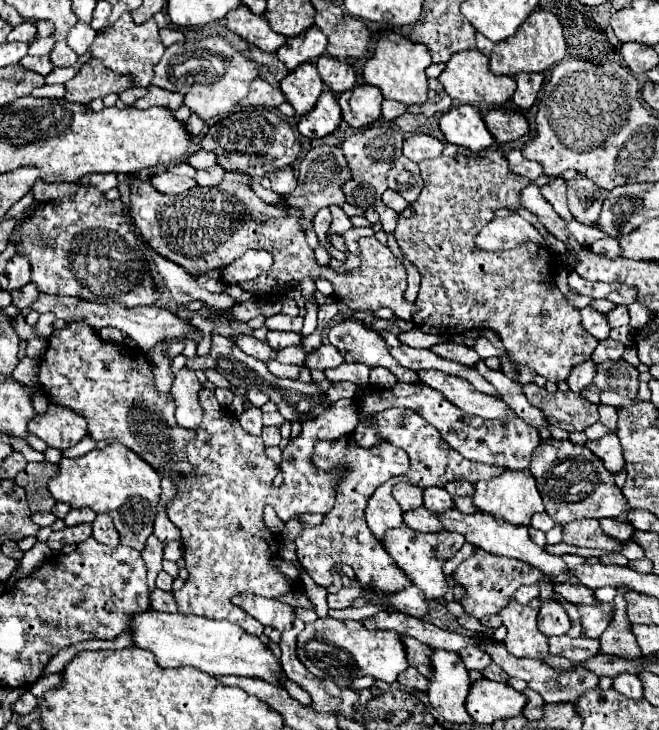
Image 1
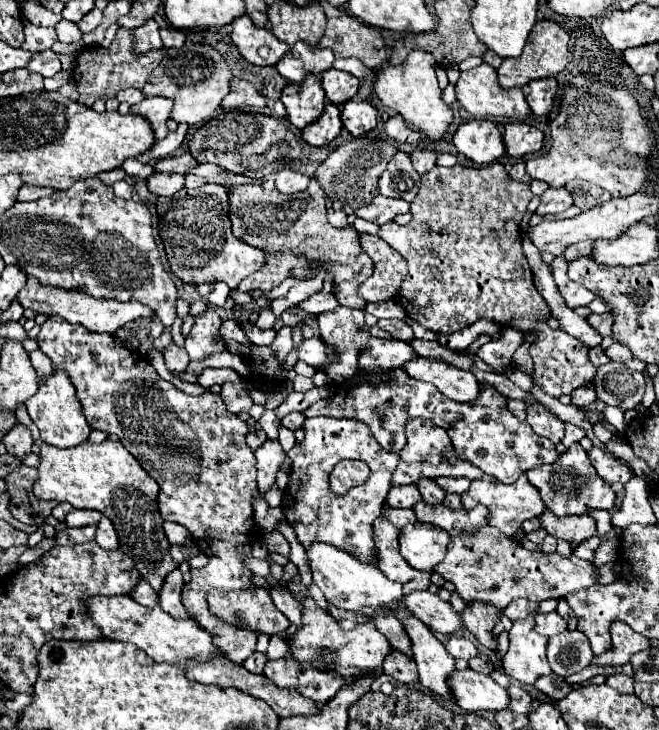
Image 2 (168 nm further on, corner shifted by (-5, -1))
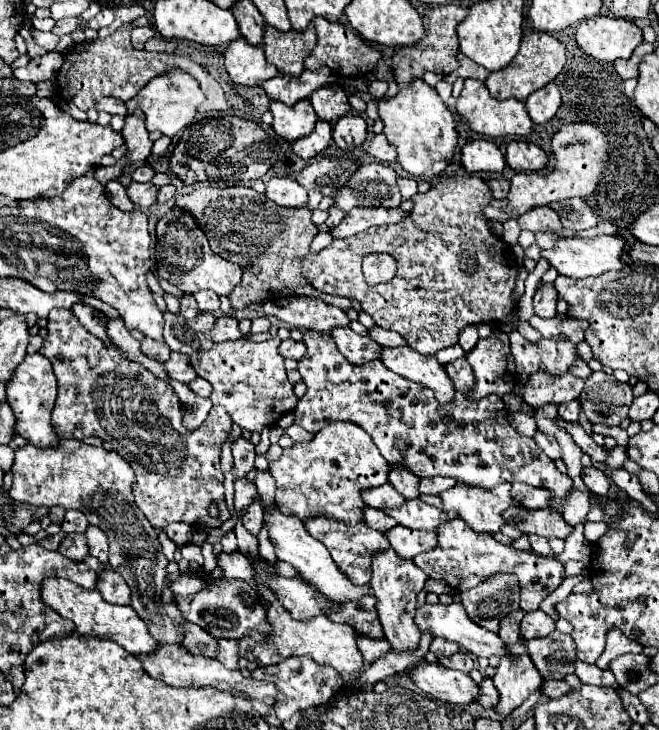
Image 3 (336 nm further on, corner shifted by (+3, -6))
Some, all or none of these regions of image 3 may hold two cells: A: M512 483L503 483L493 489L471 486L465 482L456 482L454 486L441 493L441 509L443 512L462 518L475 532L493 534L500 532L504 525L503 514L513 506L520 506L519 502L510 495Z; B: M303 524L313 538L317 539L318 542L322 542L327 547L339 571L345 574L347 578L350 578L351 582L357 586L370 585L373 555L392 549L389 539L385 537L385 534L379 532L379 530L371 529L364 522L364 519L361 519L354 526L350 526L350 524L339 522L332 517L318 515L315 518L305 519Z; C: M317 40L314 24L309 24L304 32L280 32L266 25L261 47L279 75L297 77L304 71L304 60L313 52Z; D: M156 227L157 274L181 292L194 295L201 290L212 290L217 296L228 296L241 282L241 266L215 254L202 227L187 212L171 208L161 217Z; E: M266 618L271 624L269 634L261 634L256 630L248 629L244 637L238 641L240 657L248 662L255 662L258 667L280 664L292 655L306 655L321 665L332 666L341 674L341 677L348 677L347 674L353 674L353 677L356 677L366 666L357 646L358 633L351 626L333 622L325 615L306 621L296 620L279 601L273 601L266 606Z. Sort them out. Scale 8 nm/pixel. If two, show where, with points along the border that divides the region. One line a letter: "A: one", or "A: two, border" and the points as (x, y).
A: one
B: one
C: one
D: one
E: one

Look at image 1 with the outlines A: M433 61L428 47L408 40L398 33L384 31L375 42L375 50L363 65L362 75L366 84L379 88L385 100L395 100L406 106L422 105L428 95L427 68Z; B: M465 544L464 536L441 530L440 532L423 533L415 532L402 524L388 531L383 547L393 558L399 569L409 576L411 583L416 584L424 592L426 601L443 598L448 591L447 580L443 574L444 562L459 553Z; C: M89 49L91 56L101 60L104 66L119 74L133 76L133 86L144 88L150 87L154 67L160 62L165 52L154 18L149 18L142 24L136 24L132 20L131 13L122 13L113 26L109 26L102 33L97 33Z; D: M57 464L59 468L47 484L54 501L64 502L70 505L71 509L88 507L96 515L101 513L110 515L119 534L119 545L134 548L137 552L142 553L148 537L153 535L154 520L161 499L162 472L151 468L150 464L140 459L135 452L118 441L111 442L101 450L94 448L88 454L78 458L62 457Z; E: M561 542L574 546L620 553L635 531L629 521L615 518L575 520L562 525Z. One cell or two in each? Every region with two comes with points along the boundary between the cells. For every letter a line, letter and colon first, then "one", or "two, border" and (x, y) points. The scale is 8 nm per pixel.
A: one
B: one
C: one
D: one
E: two, border (599, 521), (601, 530), (606, 535), (625, 544)

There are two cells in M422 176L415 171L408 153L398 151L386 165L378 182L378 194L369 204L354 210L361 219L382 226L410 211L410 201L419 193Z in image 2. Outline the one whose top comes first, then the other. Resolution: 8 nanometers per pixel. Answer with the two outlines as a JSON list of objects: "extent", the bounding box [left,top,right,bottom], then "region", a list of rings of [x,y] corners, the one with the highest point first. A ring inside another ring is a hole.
[{"extent":[378,151,422,202],"region":[[[398,151],[379,179],[378,194],[410,202],[419,193],[421,181],[422,176],[413,168],[410,155]]]},{"extent":[354,194,410,226],"region":[[[377,194],[369,204],[354,210],[354,214],[358,218],[382,226],[392,222],[400,213],[405,214],[408,211],[410,211],[410,202]]]}]

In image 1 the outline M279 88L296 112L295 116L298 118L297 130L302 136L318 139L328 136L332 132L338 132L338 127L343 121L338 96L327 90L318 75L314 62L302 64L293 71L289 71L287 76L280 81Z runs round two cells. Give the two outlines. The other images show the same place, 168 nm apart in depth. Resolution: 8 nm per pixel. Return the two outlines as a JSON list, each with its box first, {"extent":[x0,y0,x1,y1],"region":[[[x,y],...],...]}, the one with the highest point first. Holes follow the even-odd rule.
[{"extent":[279,62,326,118],"region":[[[314,62],[302,64],[293,71],[289,71],[280,81],[279,88],[294,108],[296,118],[312,111],[320,94],[326,89]]]},{"extent":[297,89,343,139],"region":[[[324,89],[313,110],[298,118],[297,130],[310,139],[323,138],[332,132],[338,132],[343,121],[338,96]]]}]

